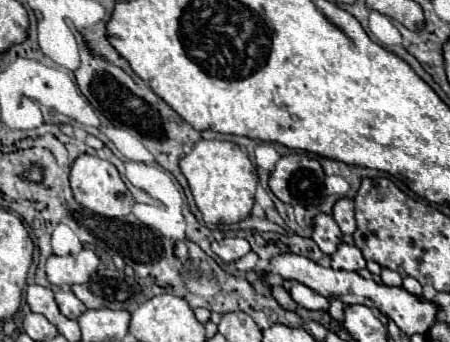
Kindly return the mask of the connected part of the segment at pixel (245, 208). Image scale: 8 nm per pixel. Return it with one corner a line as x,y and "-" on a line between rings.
201,139
193,145
191,153
181,157
179,167
191,187
193,199
207,223
237,223
251,213
255,187
259,183
255,165
249,155
235,143

